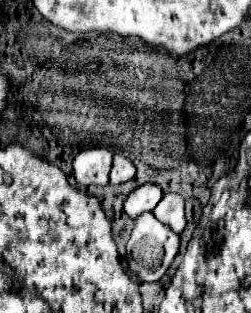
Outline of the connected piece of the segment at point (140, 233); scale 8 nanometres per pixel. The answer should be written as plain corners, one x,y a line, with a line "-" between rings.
151,212
135,218
135,228
127,242
129,270
143,282
157,282
171,266
179,250
179,236
161,224

